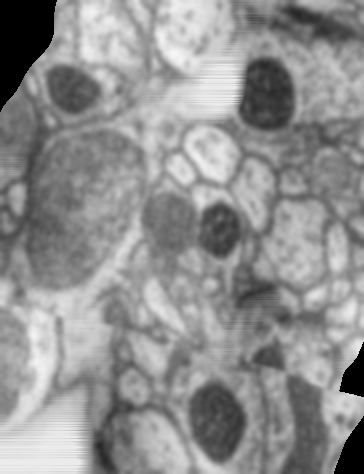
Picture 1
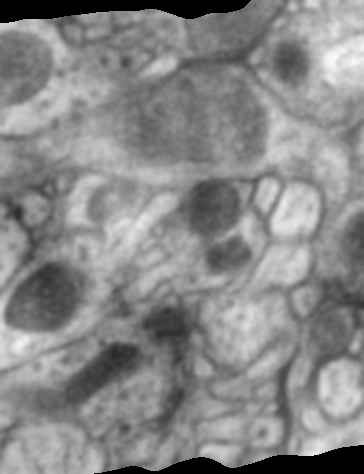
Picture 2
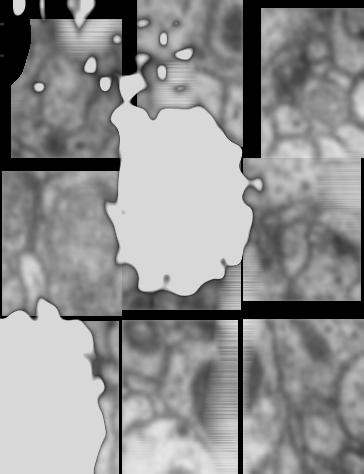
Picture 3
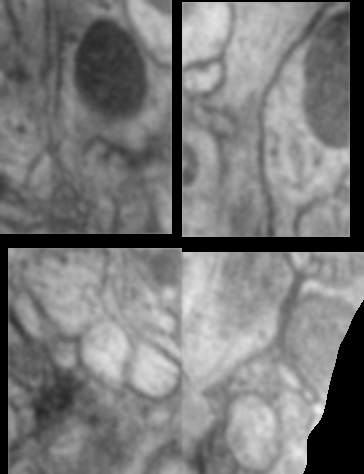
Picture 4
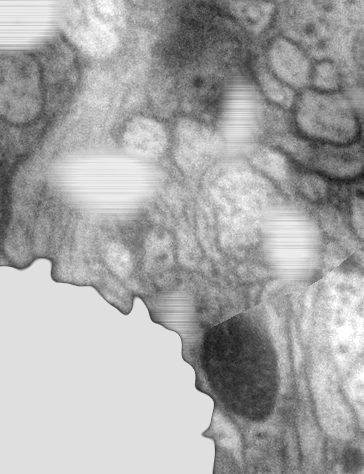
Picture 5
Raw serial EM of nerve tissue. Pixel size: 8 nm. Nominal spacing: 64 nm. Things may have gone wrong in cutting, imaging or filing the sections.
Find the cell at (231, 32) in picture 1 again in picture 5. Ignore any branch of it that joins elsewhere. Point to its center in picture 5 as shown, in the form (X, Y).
(87, 0)

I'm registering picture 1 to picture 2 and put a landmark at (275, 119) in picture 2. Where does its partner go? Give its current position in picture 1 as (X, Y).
(117, 126)

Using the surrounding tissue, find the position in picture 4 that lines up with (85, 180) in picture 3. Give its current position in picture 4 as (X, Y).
(234, 339)

